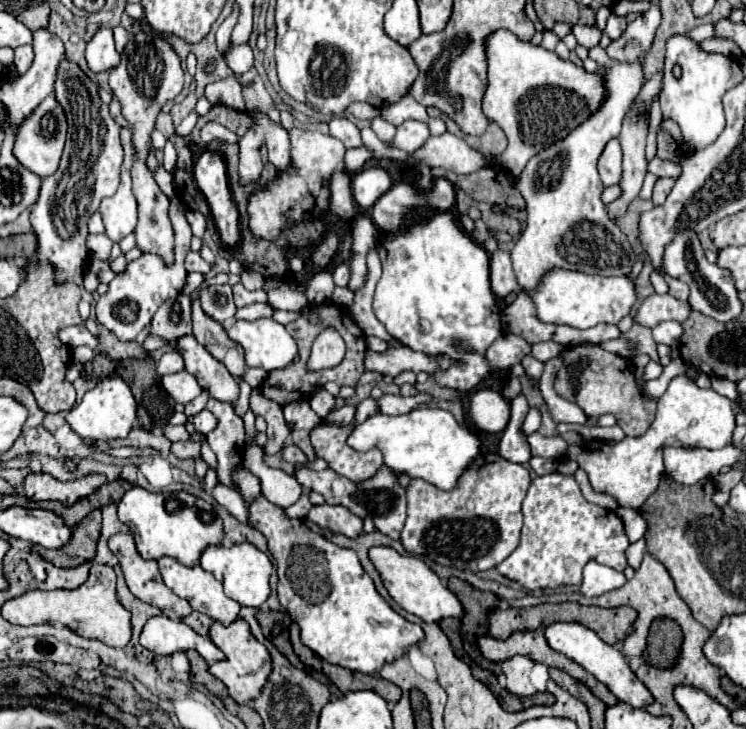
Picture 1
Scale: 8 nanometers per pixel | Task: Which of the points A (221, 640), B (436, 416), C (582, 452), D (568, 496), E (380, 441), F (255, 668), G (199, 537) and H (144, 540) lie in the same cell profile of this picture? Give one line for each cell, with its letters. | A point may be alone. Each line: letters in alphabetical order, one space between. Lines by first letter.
A F
B E
C
D
G H

